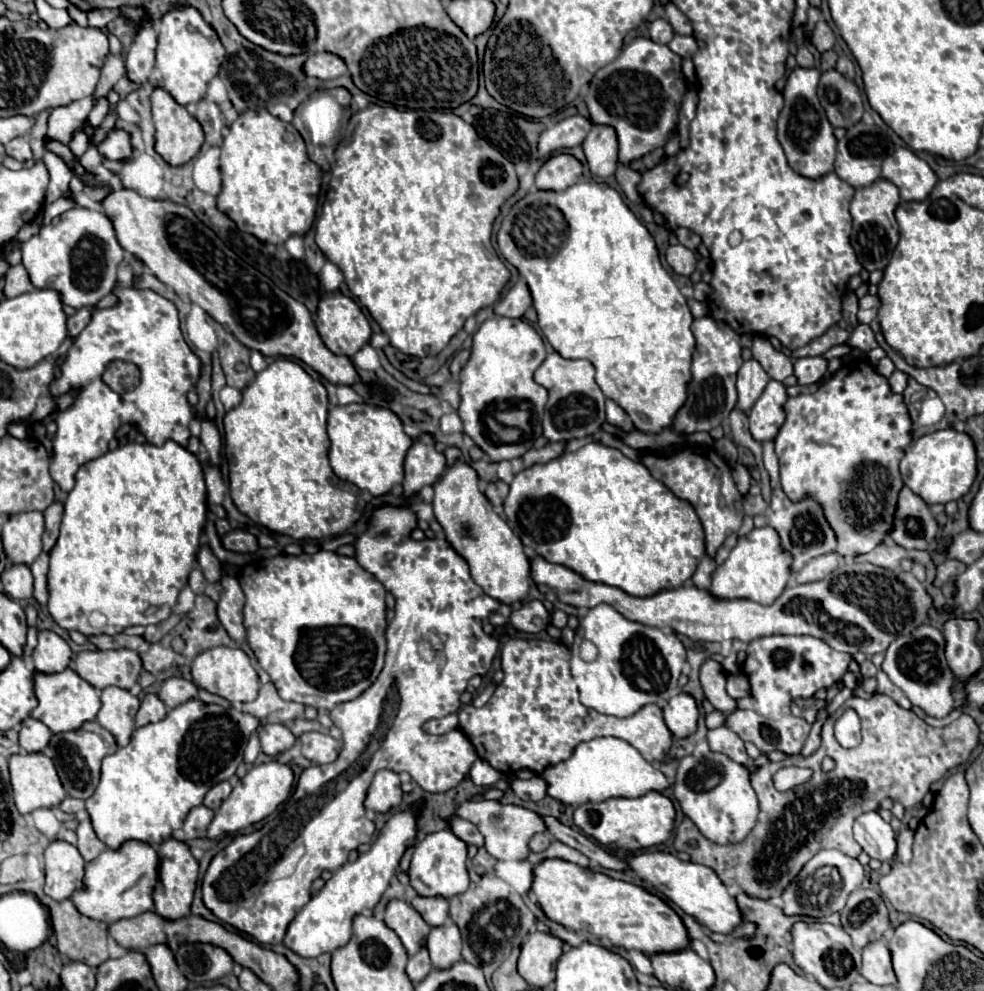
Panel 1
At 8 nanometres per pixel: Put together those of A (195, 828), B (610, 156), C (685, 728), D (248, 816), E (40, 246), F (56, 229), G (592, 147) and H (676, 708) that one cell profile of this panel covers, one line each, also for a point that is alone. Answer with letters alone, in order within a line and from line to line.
A
B G
C H
D
E F

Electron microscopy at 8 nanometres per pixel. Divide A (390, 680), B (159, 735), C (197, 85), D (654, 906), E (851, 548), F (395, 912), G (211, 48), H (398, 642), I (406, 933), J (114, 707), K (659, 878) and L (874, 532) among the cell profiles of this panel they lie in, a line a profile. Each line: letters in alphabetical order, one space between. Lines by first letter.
A H
B
C G
D
E L
F I
J
K

